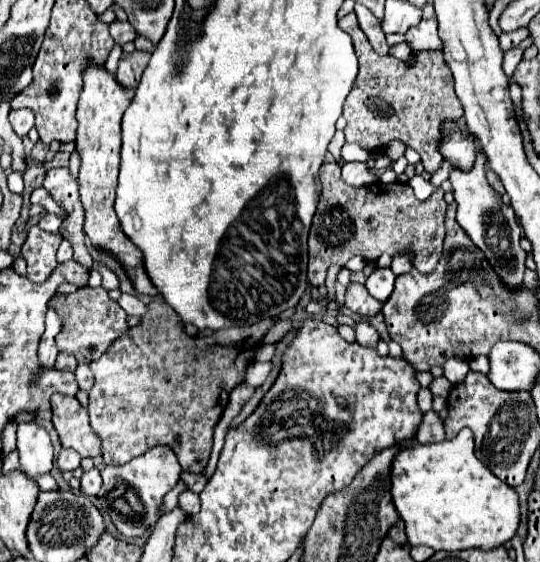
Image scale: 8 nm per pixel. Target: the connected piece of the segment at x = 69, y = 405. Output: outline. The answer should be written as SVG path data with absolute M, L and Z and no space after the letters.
M54 393L50 397L52 423L58 431L62 447L76 449L82 457L100 455L100 437L90 427L90 417L86 407L72 395Z

